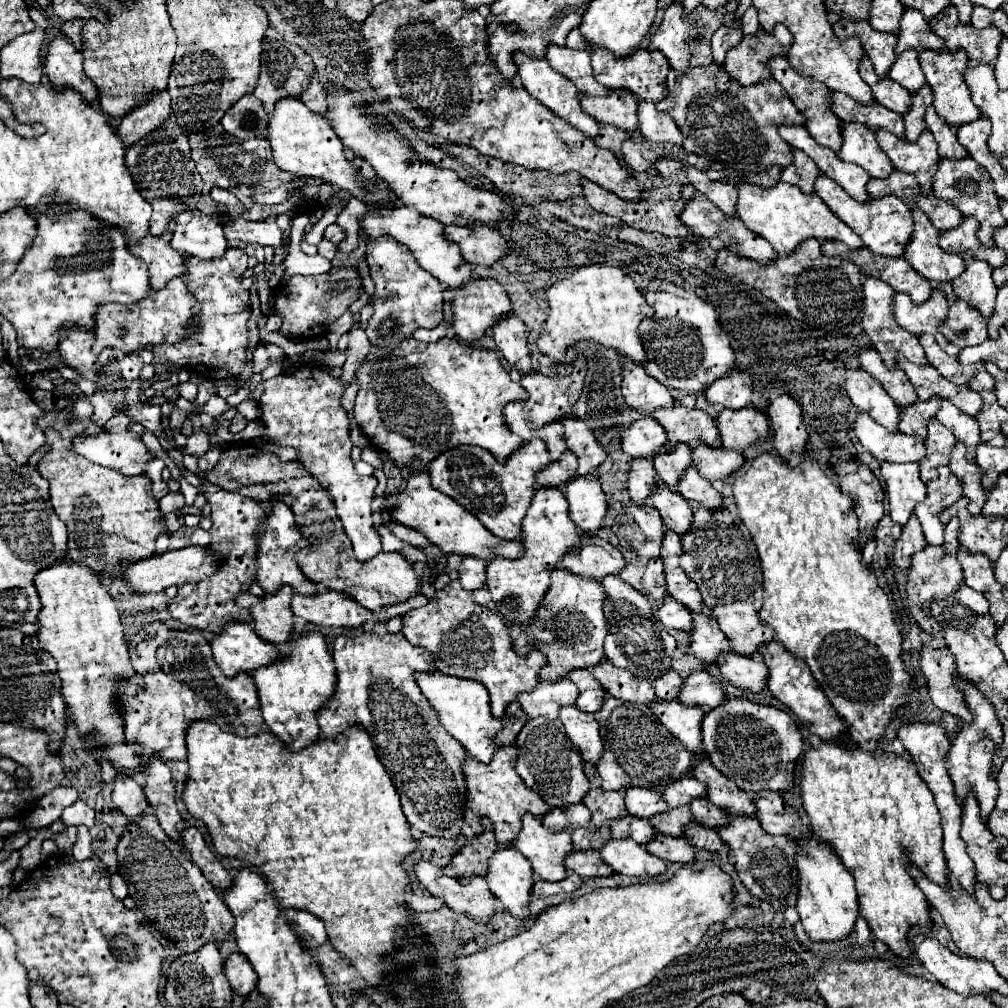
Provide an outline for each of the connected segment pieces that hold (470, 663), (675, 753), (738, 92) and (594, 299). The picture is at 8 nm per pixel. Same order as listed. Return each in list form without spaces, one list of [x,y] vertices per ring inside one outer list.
[[[457,578],[451,580],[445,588],[437,590],[435,598],[431,598],[425,606],[403,614],[401,632],[411,644],[423,646],[433,654],[435,670],[457,678],[471,678],[487,686],[491,712],[495,718],[501,718],[509,702],[513,702],[527,688],[535,688],[539,682],[537,672],[545,666],[545,656],[537,648],[531,648],[525,658],[515,654],[503,620],[489,608],[475,604],[471,596],[465,594],[473,592],[463,590]]]
[[[605,698],[601,710],[595,712],[601,724],[603,752],[595,768],[605,790],[623,790],[627,786],[645,786],[663,792],[665,782],[677,776],[691,776],[691,752],[649,712],[645,704],[629,704],[619,698]]]
[[[721,64],[705,68],[689,68],[685,72],[671,70],[667,76],[667,96],[657,102],[657,110],[665,110],[683,134],[683,148],[717,160],[739,172],[763,172],[771,166],[785,166],[791,160],[789,144],[777,134],[777,124],[803,124],[801,114],[781,92],[775,80],[763,80],[751,86],[737,84]]]
[[[589,264],[573,268],[571,274],[547,286],[547,318],[541,326],[537,348],[551,360],[559,362],[565,350],[579,340],[595,340],[603,346],[615,348],[633,362],[645,362],[645,350],[637,336],[637,326],[653,308],[645,302],[637,284],[617,266]]]

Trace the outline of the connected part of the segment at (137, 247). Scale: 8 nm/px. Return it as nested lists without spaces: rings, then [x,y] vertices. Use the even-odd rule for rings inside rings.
[[[147,234],[145,238],[133,240],[127,246],[135,256],[145,260],[151,276],[151,288],[163,288],[171,278],[185,274],[185,266],[183,266],[185,258],[181,252],[169,246],[167,238],[169,234],[163,236]]]

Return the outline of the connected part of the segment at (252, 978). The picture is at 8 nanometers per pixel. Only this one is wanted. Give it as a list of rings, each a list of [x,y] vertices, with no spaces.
[[[233,952],[223,966],[223,972],[231,984],[231,988],[241,994],[247,996],[257,982],[257,974],[253,970],[253,966],[249,964],[249,960],[245,960],[245,956],[241,956],[241,952]]]

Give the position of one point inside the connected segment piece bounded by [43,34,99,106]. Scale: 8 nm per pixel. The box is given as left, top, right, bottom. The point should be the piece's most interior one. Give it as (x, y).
(63, 64)

